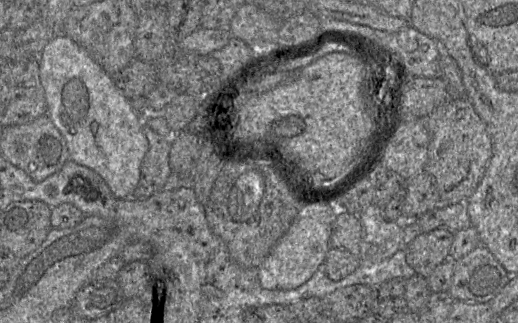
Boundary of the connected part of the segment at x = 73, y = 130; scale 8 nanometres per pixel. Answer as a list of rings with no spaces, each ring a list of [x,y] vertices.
[[[64,33],[57,34],[38,57],[40,81],[45,91],[48,116],[63,135],[69,159],[96,172],[118,199],[130,198],[140,179],[141,163],[149,144],[144,134],[144,119],[120,93],[112,78],[78,43]]]

